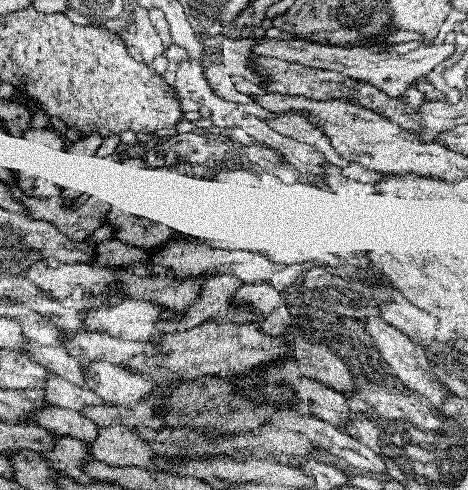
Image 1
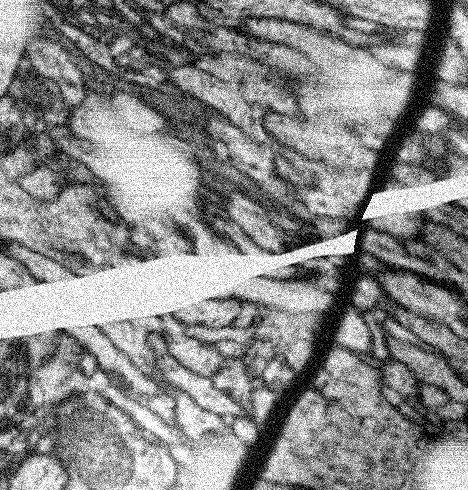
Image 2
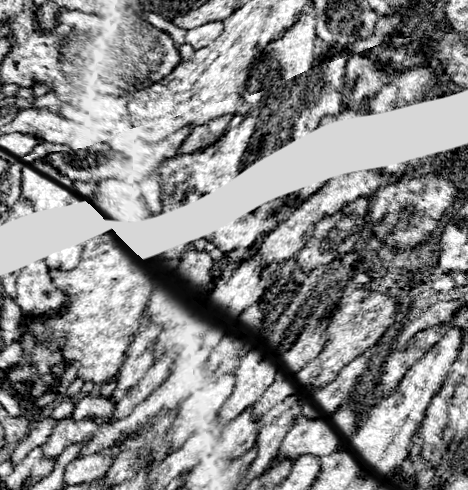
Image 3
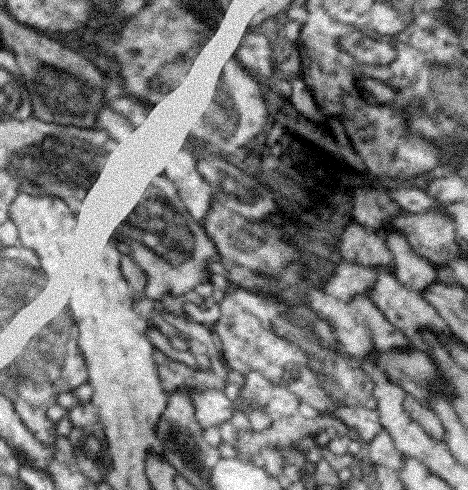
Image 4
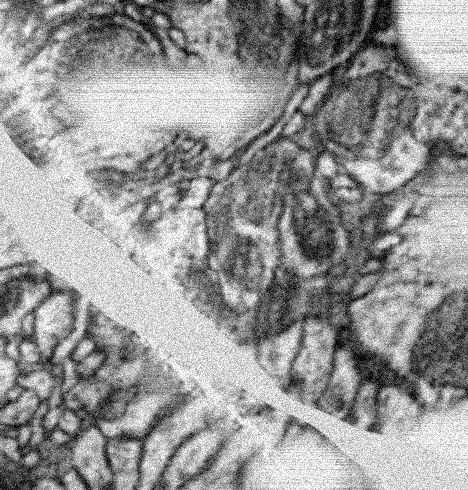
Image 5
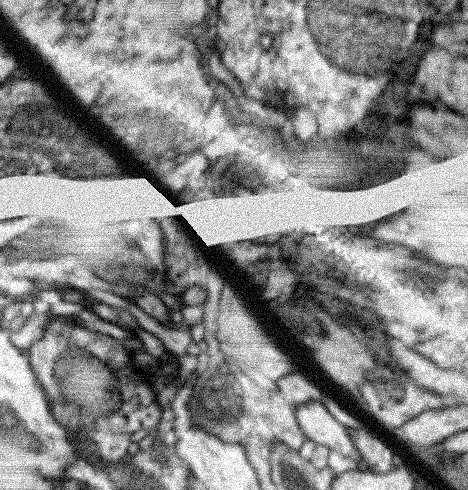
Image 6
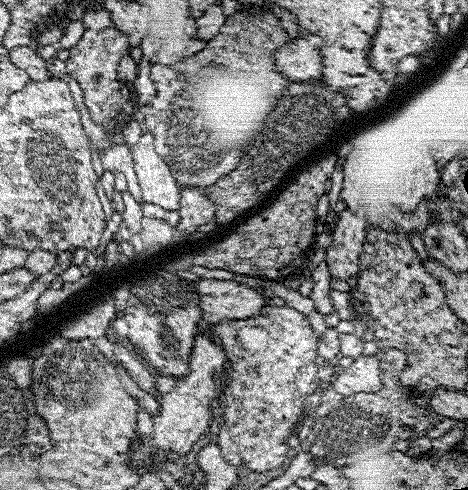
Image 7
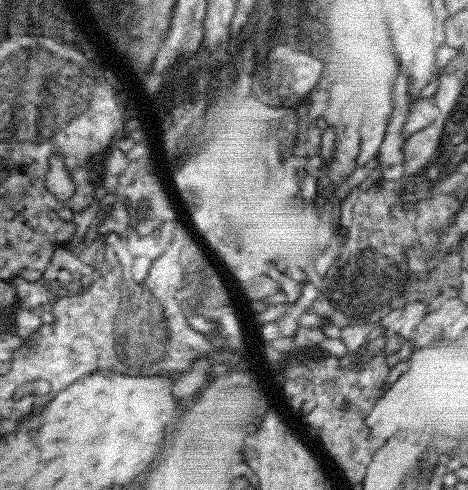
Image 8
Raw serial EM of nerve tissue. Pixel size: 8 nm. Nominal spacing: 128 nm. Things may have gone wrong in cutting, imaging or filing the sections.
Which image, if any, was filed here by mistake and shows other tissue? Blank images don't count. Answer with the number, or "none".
7

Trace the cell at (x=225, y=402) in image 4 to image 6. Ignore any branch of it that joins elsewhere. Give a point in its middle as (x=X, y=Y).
(x=320, y=425)

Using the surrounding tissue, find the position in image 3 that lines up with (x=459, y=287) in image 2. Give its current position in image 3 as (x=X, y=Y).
(x=167, y=486)

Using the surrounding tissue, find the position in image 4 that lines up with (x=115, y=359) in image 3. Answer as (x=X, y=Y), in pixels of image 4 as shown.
(x=335, y=424)

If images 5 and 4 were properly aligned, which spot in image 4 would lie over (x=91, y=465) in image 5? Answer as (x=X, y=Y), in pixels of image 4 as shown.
(x=380, y=432)

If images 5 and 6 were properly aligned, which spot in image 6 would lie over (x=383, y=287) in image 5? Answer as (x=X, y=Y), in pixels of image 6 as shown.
(x=299, y=104)

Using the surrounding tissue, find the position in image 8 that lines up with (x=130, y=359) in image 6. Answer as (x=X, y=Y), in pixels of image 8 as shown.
(x=309, y=390)

